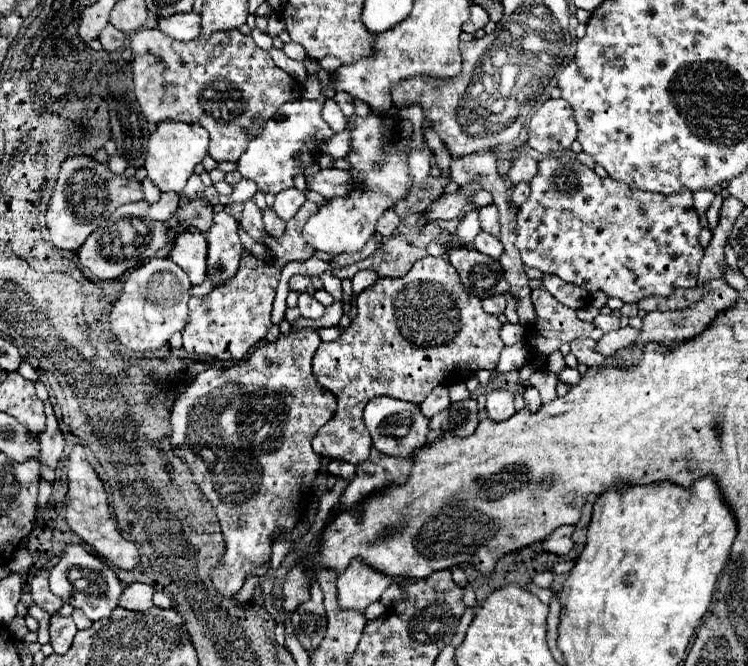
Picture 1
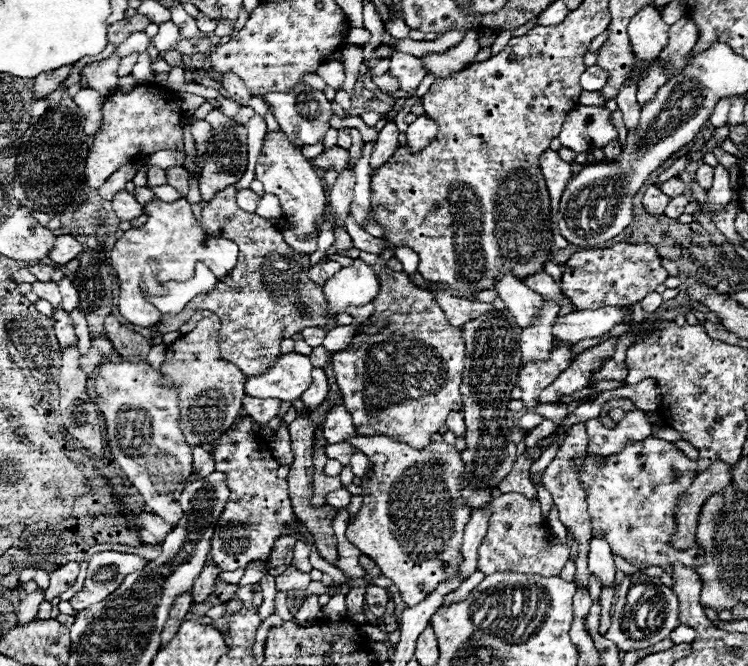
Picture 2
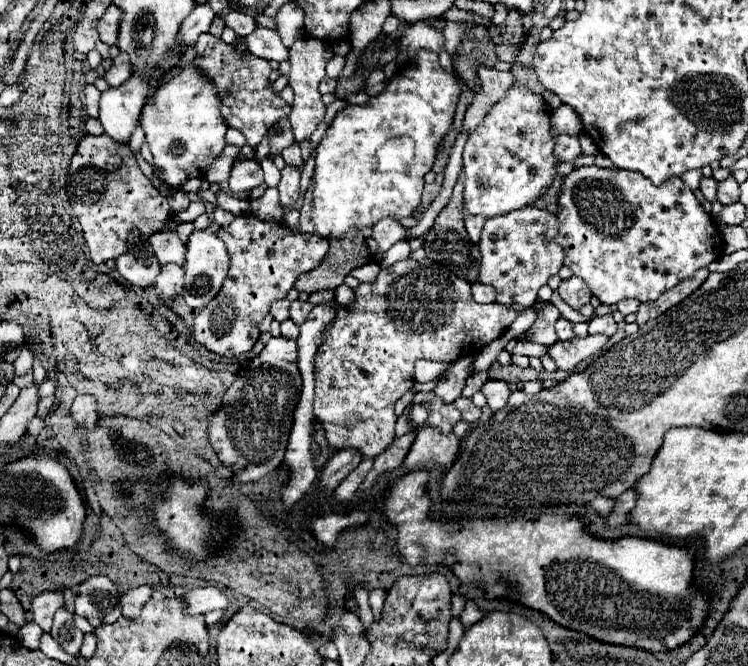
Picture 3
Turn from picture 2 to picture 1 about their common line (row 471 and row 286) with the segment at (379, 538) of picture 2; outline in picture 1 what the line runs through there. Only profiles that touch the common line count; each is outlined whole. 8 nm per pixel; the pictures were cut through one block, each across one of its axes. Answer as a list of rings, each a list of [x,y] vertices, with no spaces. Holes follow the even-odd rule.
[[[426,256],[414,262],[410,272],[402,278],[378,278],[374,286],[358,294],[356,308],[358,318],[352,320],[350,326],[334,342],[320,342],[312,360],[312,370],[318,384],[330,390],[338,400],[336,414],[318,430],[312,440],[312,448],[322,456],[340,458],[352,464],[364,462],[372,448],[370,432],[364,428],[362,420],[364,406],[372,398],[392,396],[420,404],[436,386],[464,380],[482,368],[494,372],[504,348],[504,342],[500,338],[502,322],[498,320],[498,316],[490,316],[482,310],[480,300],[462,286],[458,272],[442,256]]]

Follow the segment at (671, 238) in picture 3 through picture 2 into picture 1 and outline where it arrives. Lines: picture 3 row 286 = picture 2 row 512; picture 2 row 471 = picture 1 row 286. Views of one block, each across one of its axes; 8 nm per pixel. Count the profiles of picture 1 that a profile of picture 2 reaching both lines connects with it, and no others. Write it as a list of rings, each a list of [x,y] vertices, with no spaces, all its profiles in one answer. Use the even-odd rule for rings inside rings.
[[[572,156],[542,158],[538,174],[530,182],[530,196],[518,210],[518,248],[528,268],[556,274],[588,292],[602,290],[622,302],[638,302],[644,296],[670,296],[676,288],[696,288],[696,274],[704,252],[698,244],[700,230],[690,190],[668,196],[632,190],[626,182],[600,178]]]

